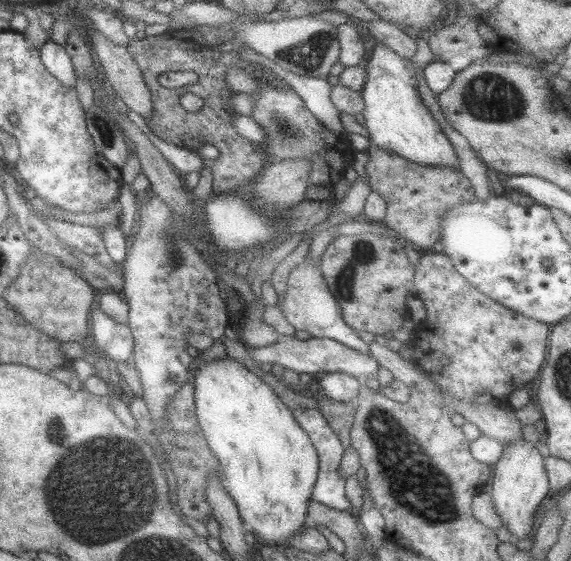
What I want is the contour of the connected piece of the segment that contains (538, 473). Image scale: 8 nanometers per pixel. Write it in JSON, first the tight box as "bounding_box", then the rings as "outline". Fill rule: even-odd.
{"bounding_box":[491,438,551,543],"outline":[[[523,438],[523,440],[519,440],[518,442],[507,442],[504,445],[500,458],[495,461],[494,465],[495,475],[492,476],[491,499],[493,499],[495,510],[497,510],[497,513],[504,521],[504,527],[513,532],[515,537],[517,537],[517,540],[513,542],[516,543],[528,537],[531,529],[533,529],[533,525],[535,525],[533,515],[535,515],[535,511],[537,511],[540,503],[551,490],[549,476],[545,469],[544,457],[541,456],[541,453],[534,443],[527,442]]]}

